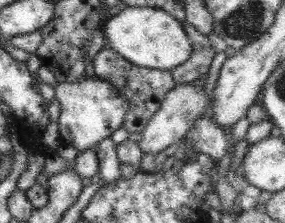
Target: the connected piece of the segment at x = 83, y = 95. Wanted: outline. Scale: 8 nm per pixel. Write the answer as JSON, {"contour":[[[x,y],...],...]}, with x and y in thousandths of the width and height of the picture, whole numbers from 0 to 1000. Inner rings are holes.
{"contour":[[[295,341],[281,368],[218,368],[193,386],[193,439],[211,466],[211,520],[204,538],[211,628],[218,646],[246,646],[267,673],[288,682],[302,668],[333,673],[351,623],[372,623],[428,565],[449,457],[421,430],[421,413],[372,359],[330,341]]]}

